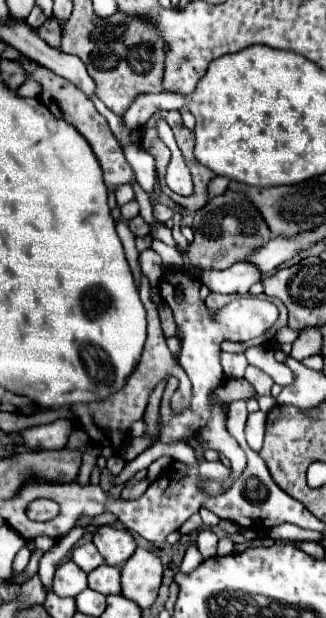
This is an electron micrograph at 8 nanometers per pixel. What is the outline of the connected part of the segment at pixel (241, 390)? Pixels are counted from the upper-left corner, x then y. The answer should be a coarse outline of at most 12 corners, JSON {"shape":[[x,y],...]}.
{"shape":[[226,379],[210,403],[248,401],[254,389],[244,379]]}

